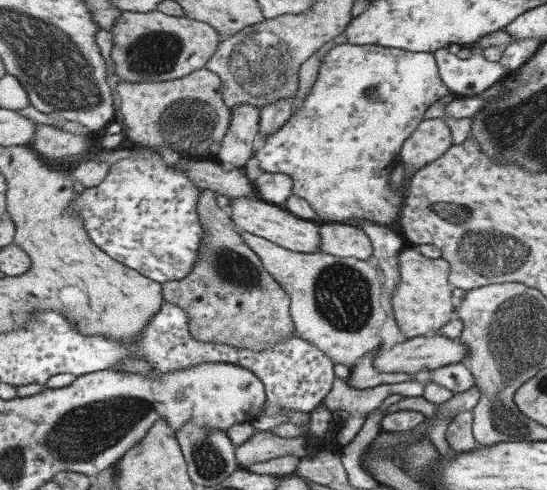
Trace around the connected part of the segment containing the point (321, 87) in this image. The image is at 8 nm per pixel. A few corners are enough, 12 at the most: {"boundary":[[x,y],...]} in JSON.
{"boundary":[[335,44],[253,151],[315,223],[398,222],[432,53]]}

